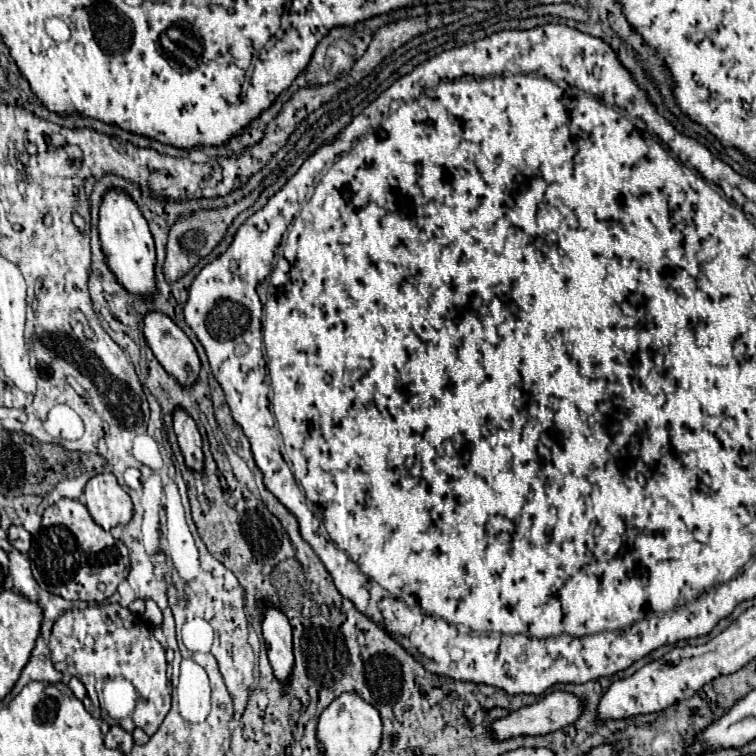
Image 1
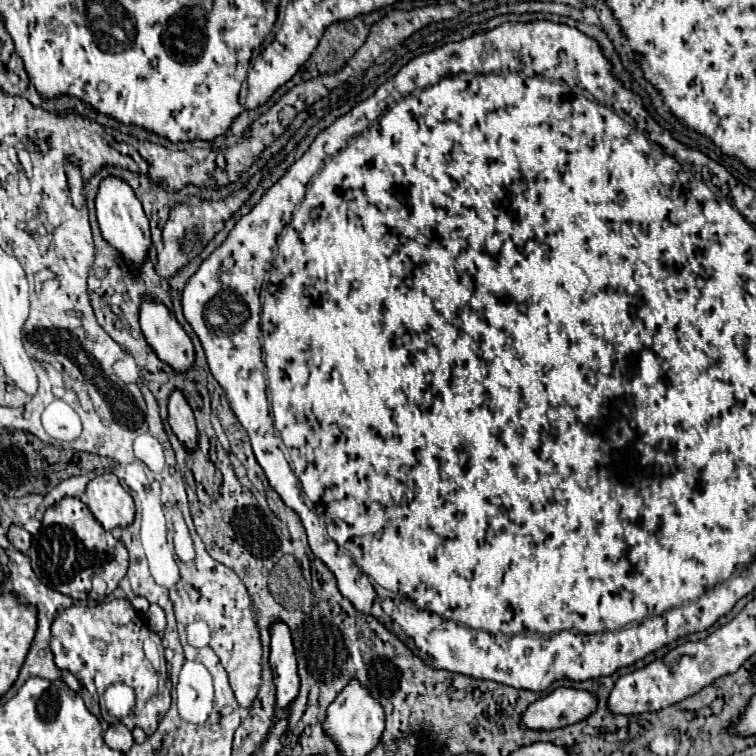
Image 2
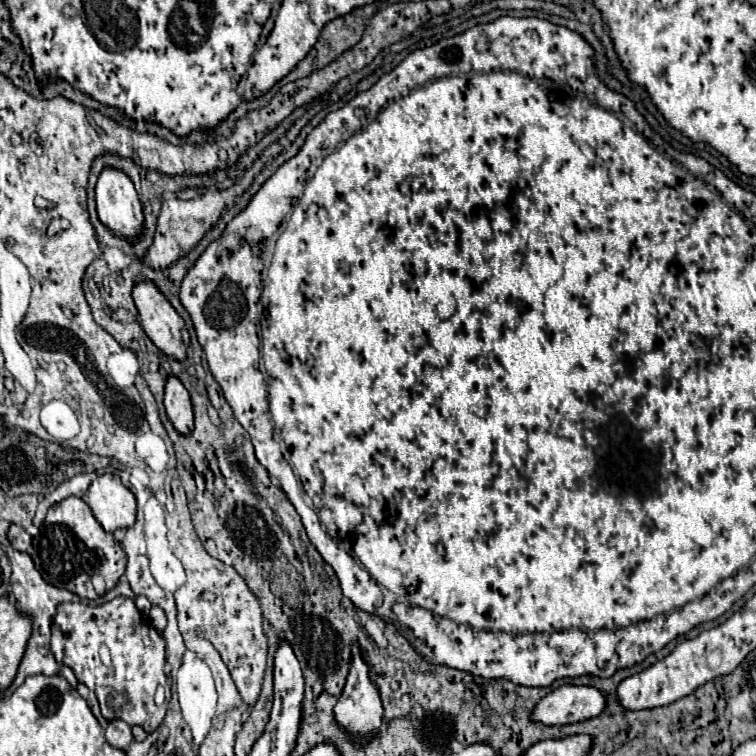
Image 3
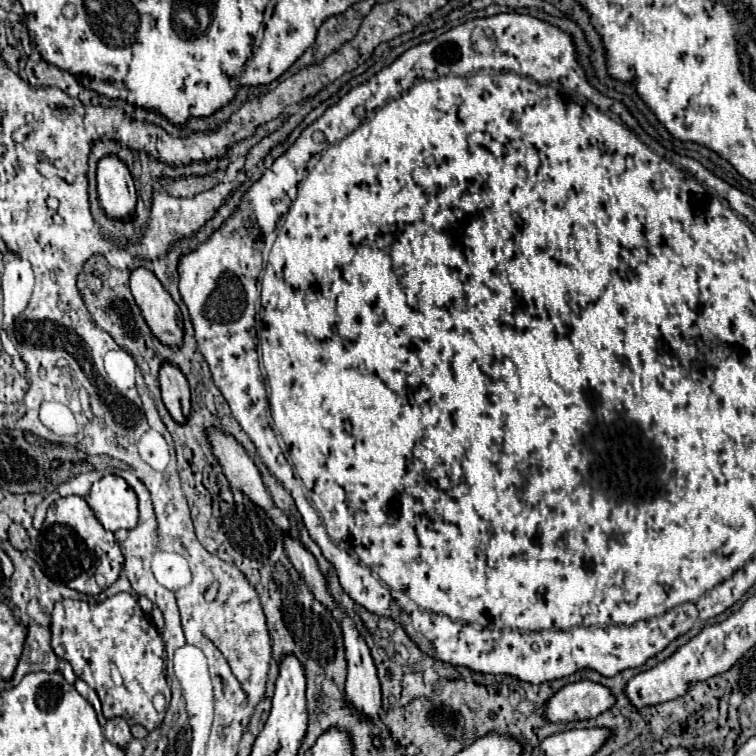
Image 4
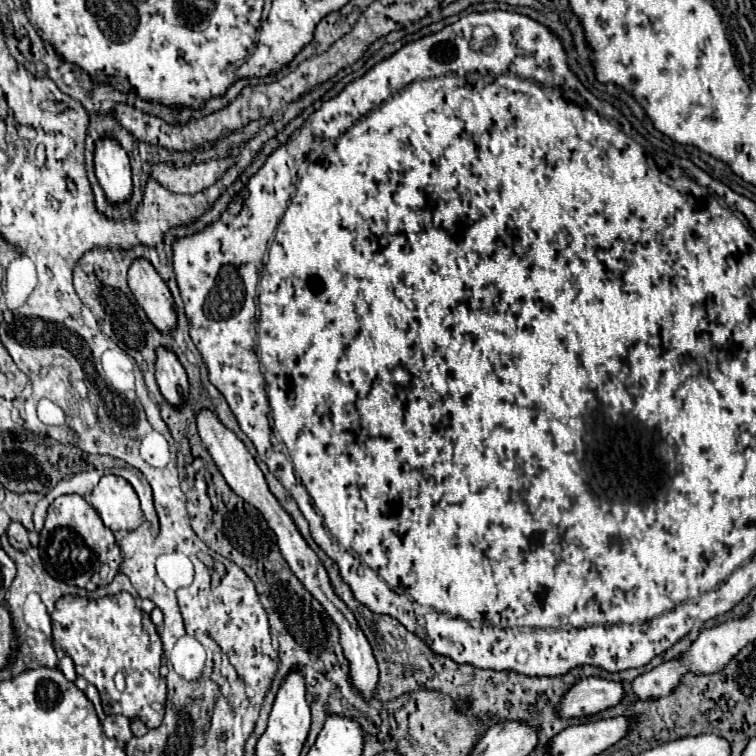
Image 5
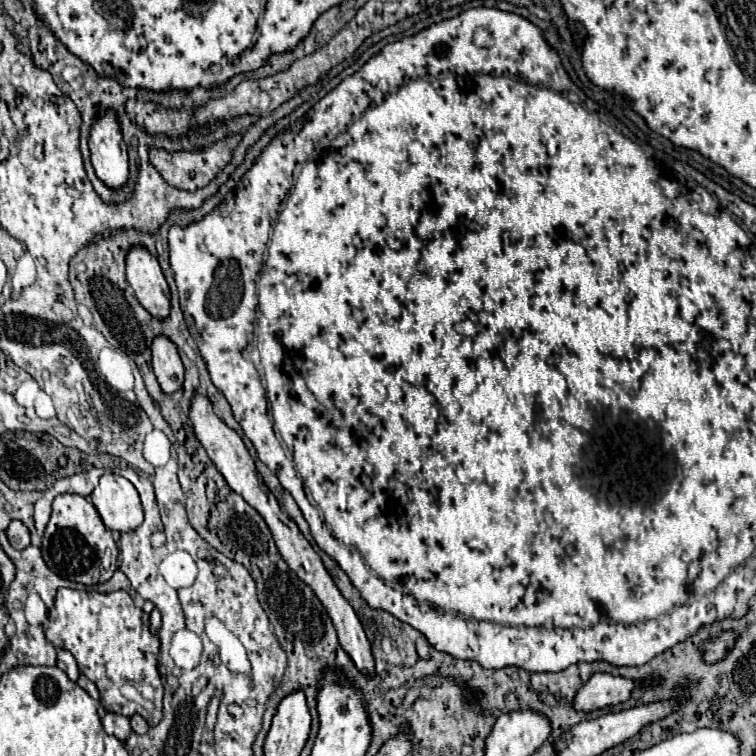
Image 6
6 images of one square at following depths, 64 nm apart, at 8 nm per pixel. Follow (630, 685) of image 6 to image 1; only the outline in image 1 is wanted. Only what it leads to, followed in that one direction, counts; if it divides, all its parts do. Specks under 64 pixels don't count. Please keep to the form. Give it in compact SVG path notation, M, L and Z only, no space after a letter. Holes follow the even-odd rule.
M552 692L542 700L512 712L492 724L494 736L506 740L508 736L538 736L574 724L584 710L584 700L570 692Z

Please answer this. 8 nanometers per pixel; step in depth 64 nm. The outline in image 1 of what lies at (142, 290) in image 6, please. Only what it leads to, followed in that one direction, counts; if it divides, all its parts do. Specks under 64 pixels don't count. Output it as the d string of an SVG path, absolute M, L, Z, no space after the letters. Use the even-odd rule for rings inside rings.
M148 312L144 316L144 338L158 362L180 384L192 386L200 372L200 358L190 338L162 312Z

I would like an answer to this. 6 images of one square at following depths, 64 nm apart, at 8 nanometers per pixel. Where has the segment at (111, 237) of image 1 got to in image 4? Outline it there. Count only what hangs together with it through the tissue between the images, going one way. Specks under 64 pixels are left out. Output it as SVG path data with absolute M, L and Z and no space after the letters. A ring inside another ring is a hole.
M116 154L102 156L98 160L96 178L104 212L110 218L130 218L136 206L136 190L126 162L120 160Z

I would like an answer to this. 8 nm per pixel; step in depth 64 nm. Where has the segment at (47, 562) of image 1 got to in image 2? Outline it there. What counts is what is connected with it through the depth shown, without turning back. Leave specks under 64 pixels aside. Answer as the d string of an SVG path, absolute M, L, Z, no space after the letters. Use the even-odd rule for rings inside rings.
M64 498L46 510L42 528L32 538L28 556L32 560L32 570L42 584L72 596L74 600L92 598L92 576L102 576L108 584L108 592L114 592L128 570L128 550L124 544L106 532L78 498Z

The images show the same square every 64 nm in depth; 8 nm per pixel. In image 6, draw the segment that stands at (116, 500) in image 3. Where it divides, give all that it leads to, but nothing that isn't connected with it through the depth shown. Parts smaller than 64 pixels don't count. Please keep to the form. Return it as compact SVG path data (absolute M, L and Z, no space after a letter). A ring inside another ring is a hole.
M104 474L90 498L108 530L132 532L144 520L138 492L132 482L122 476Z

